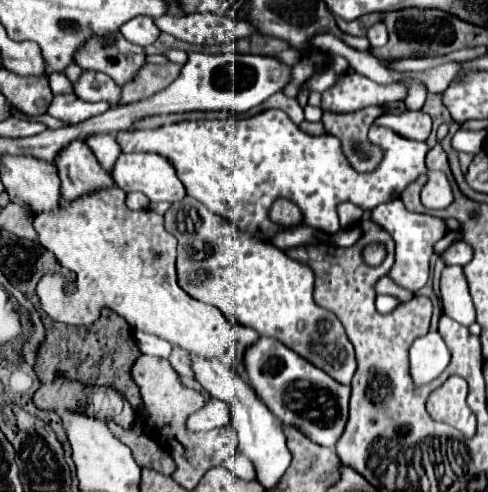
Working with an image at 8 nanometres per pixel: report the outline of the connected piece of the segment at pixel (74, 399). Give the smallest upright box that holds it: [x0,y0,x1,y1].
[33,376,87,412]

